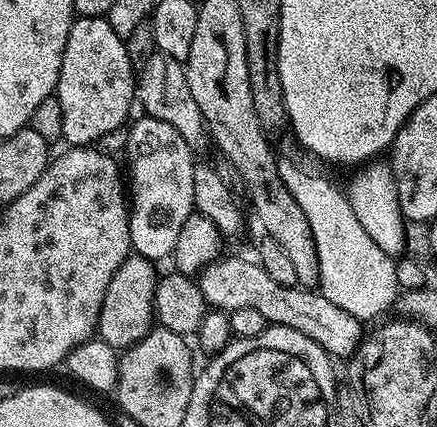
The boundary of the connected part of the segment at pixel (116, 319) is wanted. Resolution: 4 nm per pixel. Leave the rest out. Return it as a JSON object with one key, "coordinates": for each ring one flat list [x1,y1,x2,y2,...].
{"coordinates":[[130,255,119,271,107,283,107,295,103,295,103,307,97,320,96,336,106,341,112,349,124,351,143,339,154,328,153,300,159,280,158,266,145,257]]}

